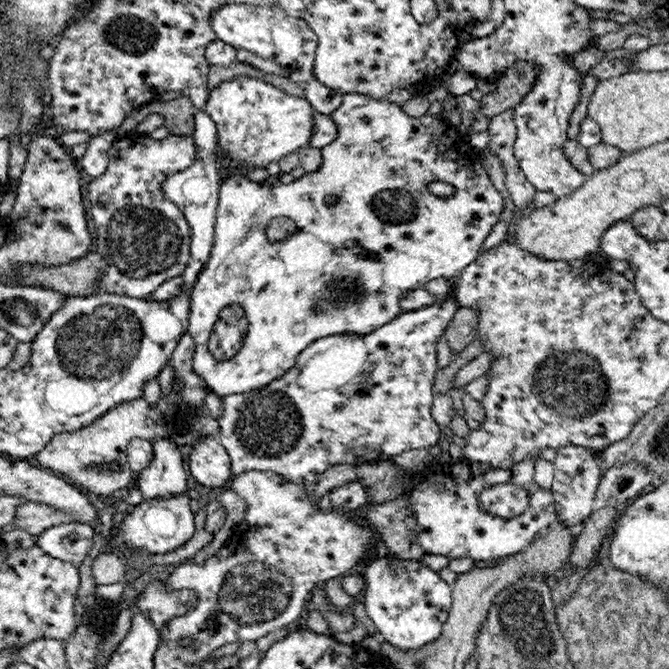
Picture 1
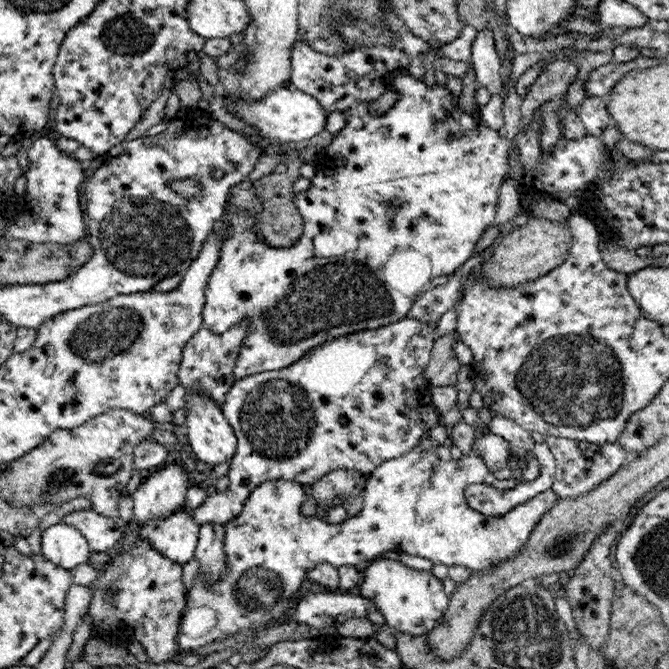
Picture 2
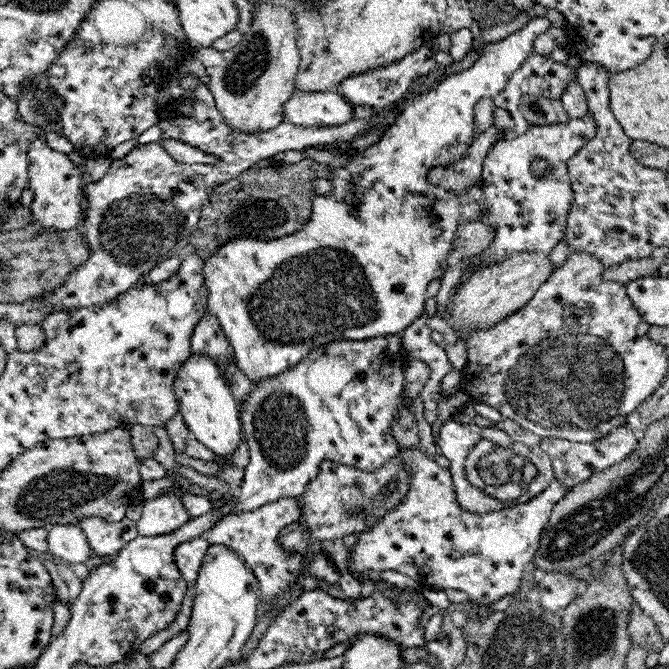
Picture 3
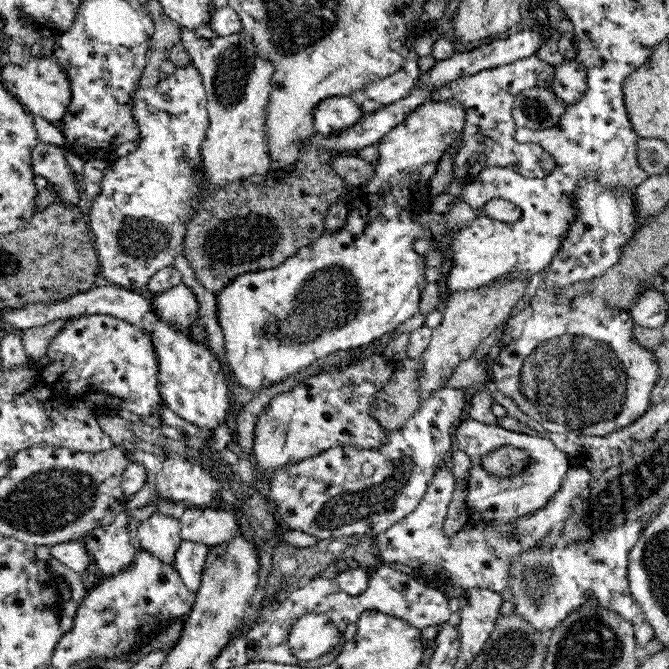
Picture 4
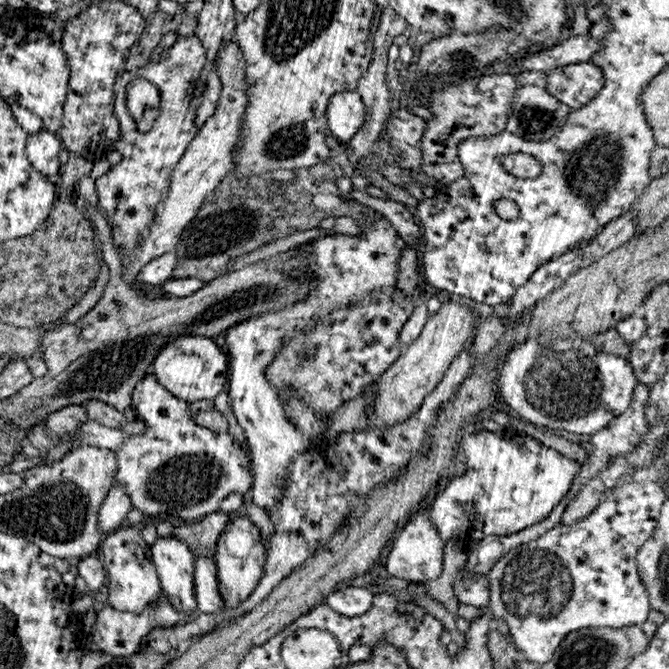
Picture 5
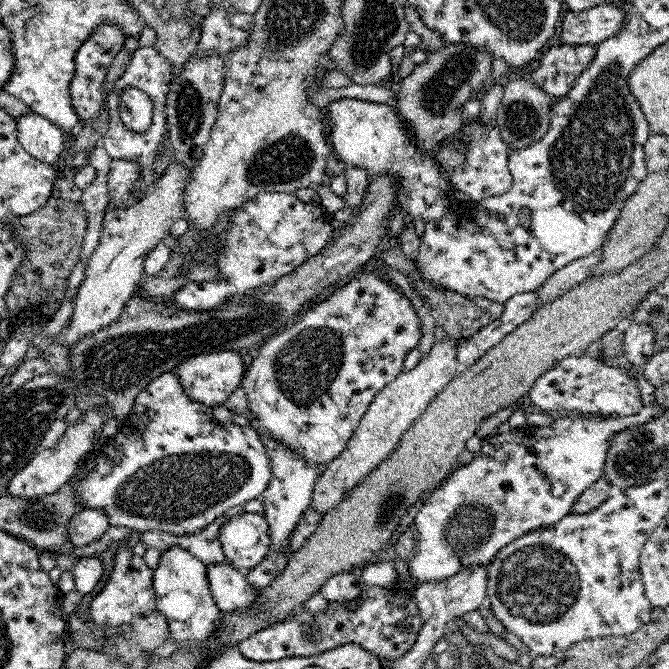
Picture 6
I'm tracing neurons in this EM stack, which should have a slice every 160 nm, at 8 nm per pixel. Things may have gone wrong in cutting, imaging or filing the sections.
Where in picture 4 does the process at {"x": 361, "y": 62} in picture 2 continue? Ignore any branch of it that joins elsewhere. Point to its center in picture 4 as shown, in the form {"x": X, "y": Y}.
{"x": 392, "y": 88}

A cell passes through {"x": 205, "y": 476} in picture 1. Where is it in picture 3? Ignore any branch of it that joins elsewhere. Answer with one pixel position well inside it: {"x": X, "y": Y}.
{"x": 203, "y": 401}

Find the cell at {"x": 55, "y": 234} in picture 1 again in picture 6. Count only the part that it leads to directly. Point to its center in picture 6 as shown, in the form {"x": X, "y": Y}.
{"x": 41, "y": 138}

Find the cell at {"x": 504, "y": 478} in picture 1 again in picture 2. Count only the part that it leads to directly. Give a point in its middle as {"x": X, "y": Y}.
{"x": 416, "y": 505}

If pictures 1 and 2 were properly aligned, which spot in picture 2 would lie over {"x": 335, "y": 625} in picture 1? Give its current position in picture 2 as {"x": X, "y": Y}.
{"x": 330, "y": 620}

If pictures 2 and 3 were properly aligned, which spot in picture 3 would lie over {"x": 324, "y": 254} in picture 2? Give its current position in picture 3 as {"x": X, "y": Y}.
{"x": 322, "y": 243}

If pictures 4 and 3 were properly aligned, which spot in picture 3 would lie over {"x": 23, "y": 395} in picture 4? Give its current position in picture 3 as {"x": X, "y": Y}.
{"x": 27, "y": 399}

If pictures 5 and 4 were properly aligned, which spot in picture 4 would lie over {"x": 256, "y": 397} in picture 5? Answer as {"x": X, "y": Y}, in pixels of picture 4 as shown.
{"x": 264, "y": 414}

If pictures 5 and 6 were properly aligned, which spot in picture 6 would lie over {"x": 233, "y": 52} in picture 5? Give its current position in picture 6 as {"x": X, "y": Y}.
{"x": 221, "y": 63}

